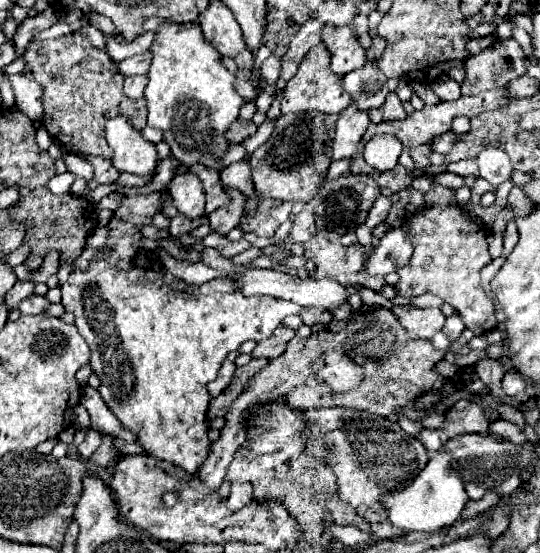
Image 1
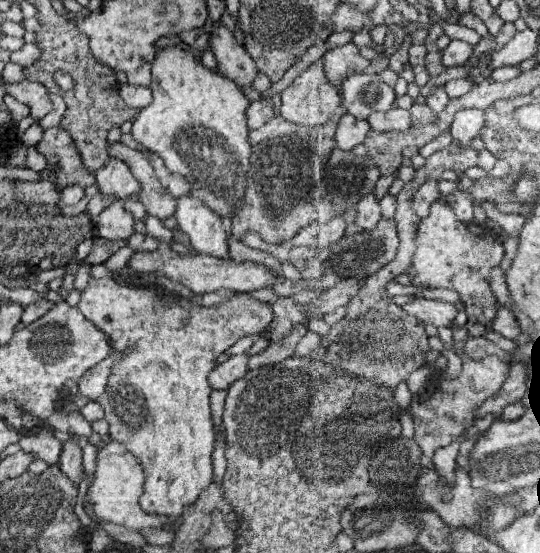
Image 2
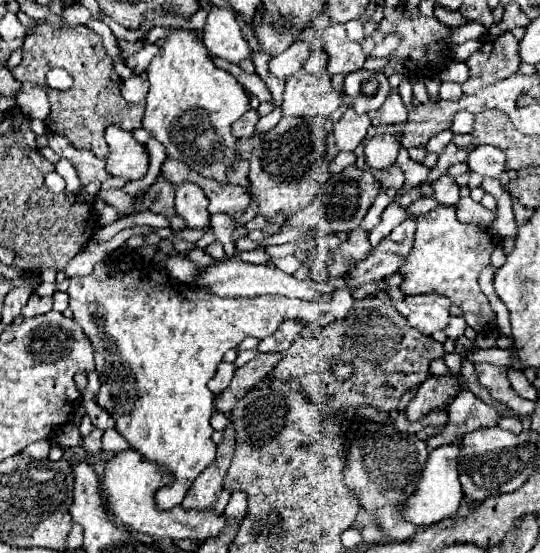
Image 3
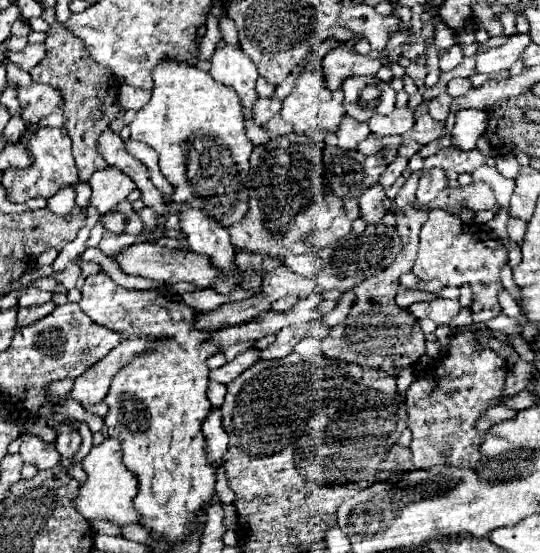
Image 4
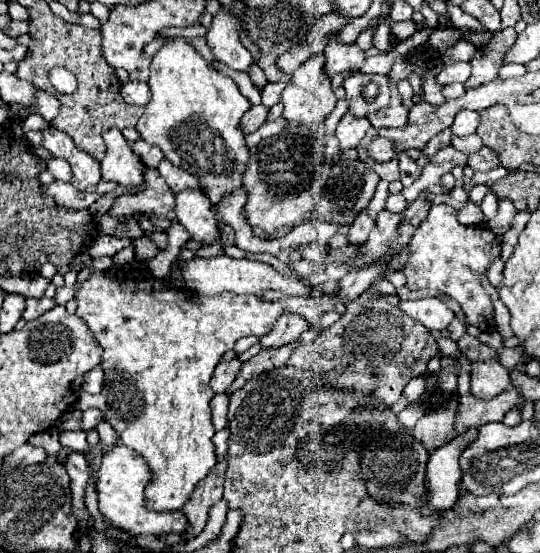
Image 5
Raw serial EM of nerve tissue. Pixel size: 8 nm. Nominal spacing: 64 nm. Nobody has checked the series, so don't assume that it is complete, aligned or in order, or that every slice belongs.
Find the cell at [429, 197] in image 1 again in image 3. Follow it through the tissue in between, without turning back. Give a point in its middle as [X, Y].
[446, 192]

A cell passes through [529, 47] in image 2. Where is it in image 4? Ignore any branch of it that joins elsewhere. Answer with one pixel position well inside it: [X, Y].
[497, 59]

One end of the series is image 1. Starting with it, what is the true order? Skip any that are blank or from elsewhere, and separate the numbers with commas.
1, 3, 5, 2, 4

